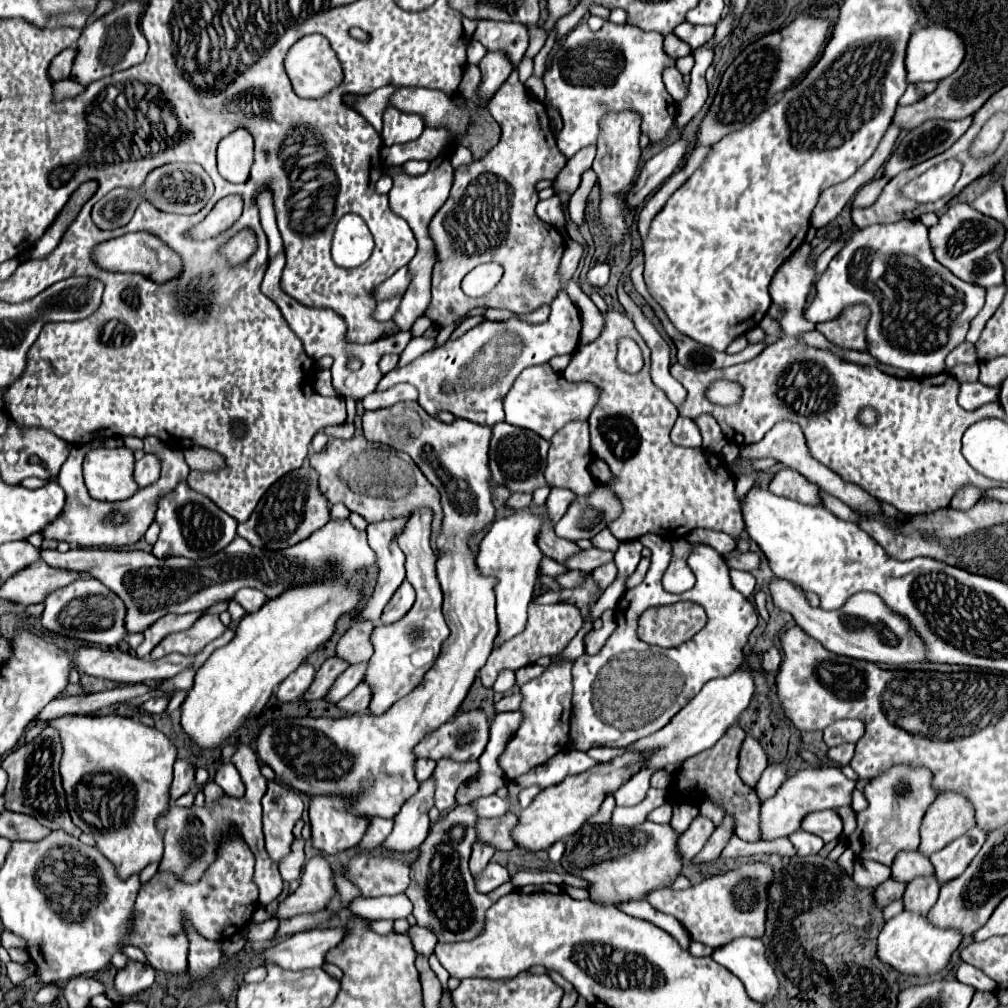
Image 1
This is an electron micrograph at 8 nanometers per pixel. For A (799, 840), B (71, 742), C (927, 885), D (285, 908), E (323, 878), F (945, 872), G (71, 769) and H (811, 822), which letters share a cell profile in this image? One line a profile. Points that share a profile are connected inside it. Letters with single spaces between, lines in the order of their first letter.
A
B G
C
D E
F
H

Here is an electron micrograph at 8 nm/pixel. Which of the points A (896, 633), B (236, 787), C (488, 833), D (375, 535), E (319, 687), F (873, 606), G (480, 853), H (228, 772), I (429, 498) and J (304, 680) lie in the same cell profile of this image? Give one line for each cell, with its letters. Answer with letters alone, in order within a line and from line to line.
A F
B H
C
D
E
G
I
J

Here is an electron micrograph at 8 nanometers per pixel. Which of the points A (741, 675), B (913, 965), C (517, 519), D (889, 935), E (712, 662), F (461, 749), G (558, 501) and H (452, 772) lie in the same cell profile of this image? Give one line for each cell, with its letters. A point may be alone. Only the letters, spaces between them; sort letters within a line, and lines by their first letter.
A
B D
C
E
F
G
H

